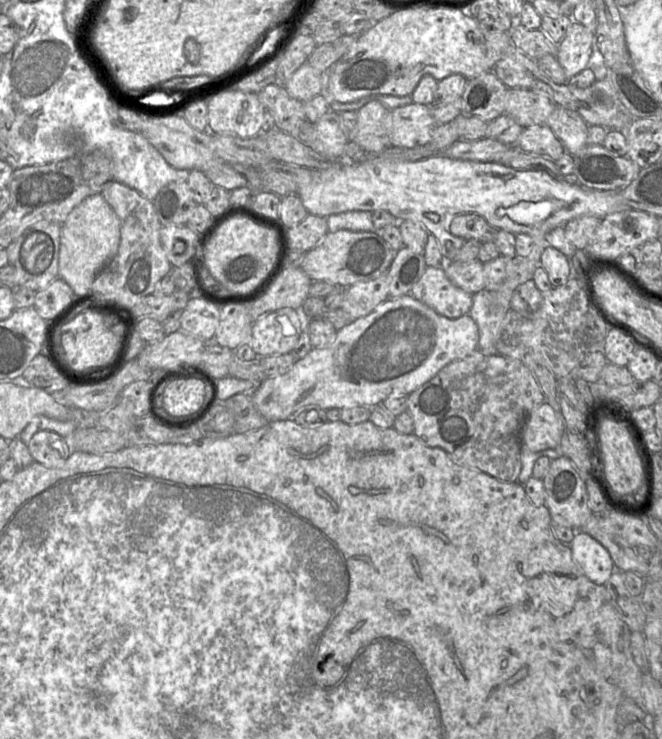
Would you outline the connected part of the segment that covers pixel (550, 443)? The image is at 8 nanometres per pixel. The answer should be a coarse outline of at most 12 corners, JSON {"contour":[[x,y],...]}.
{"contour":[[544,402],[521,430],[522,450],[555,449],[565,425]]}

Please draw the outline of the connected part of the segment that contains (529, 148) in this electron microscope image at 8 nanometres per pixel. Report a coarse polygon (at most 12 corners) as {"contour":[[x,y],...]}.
{"contour":[[545,124],[523,128],[514,146],[553,161],[566,152]]}

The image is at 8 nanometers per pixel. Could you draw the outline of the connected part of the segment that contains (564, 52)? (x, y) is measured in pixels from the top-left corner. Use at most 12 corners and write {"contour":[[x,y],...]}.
{"contour":[[573,22],[556,59],[567,78],[587,68],[595,33]]}

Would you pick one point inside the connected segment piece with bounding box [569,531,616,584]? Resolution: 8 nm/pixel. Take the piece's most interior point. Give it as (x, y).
(592, 557)

